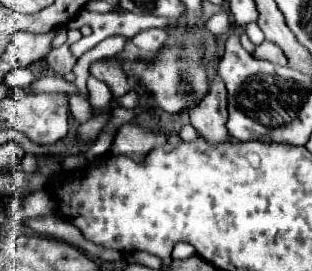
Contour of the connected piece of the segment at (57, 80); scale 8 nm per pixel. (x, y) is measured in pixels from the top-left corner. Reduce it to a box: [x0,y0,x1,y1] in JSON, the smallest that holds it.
[33,66,79,95]

